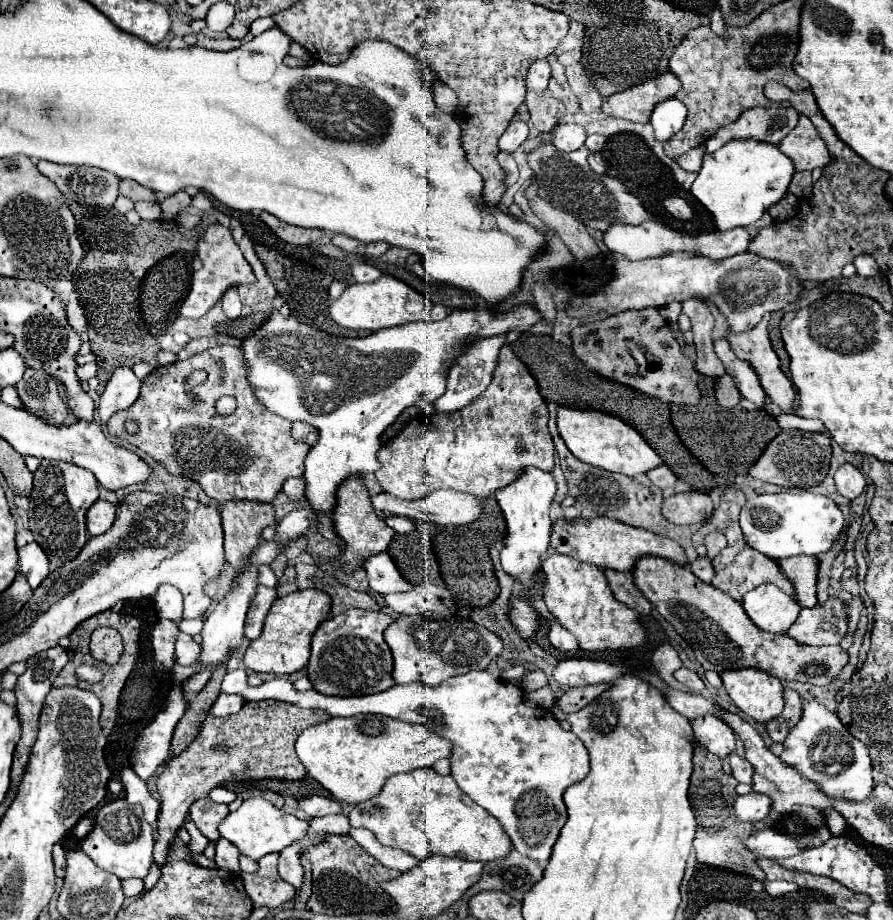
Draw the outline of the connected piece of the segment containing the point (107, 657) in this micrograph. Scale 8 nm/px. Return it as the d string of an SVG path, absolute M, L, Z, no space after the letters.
M100 627L93 632L90 638L90 652L95 658L115 664L123 652L123 640L119 633L110 627Z

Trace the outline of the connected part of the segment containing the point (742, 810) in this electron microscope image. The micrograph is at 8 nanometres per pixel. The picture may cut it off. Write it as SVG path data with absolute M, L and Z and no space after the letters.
M749 792L743 796L735 796L733 808L735 808L735 816L739 822L757 824L769 816L771 804L773 800L769 796L759 794L759 792Z

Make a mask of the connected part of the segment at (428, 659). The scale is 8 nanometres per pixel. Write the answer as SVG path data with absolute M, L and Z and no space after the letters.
M457 614L397 616L393 624L383 632L383 636L395 658L393 678L397 684L425 682L429 686L437 686L451 676L465 674L471 670L485 670L489 662L503 650L503 642L497 634Z

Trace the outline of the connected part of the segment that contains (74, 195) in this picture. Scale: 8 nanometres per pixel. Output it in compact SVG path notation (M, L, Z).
M39 162L39 172L51 178L67 202L87 206L113 206L119 196L119 178L99 168L61 166L55 162Z

